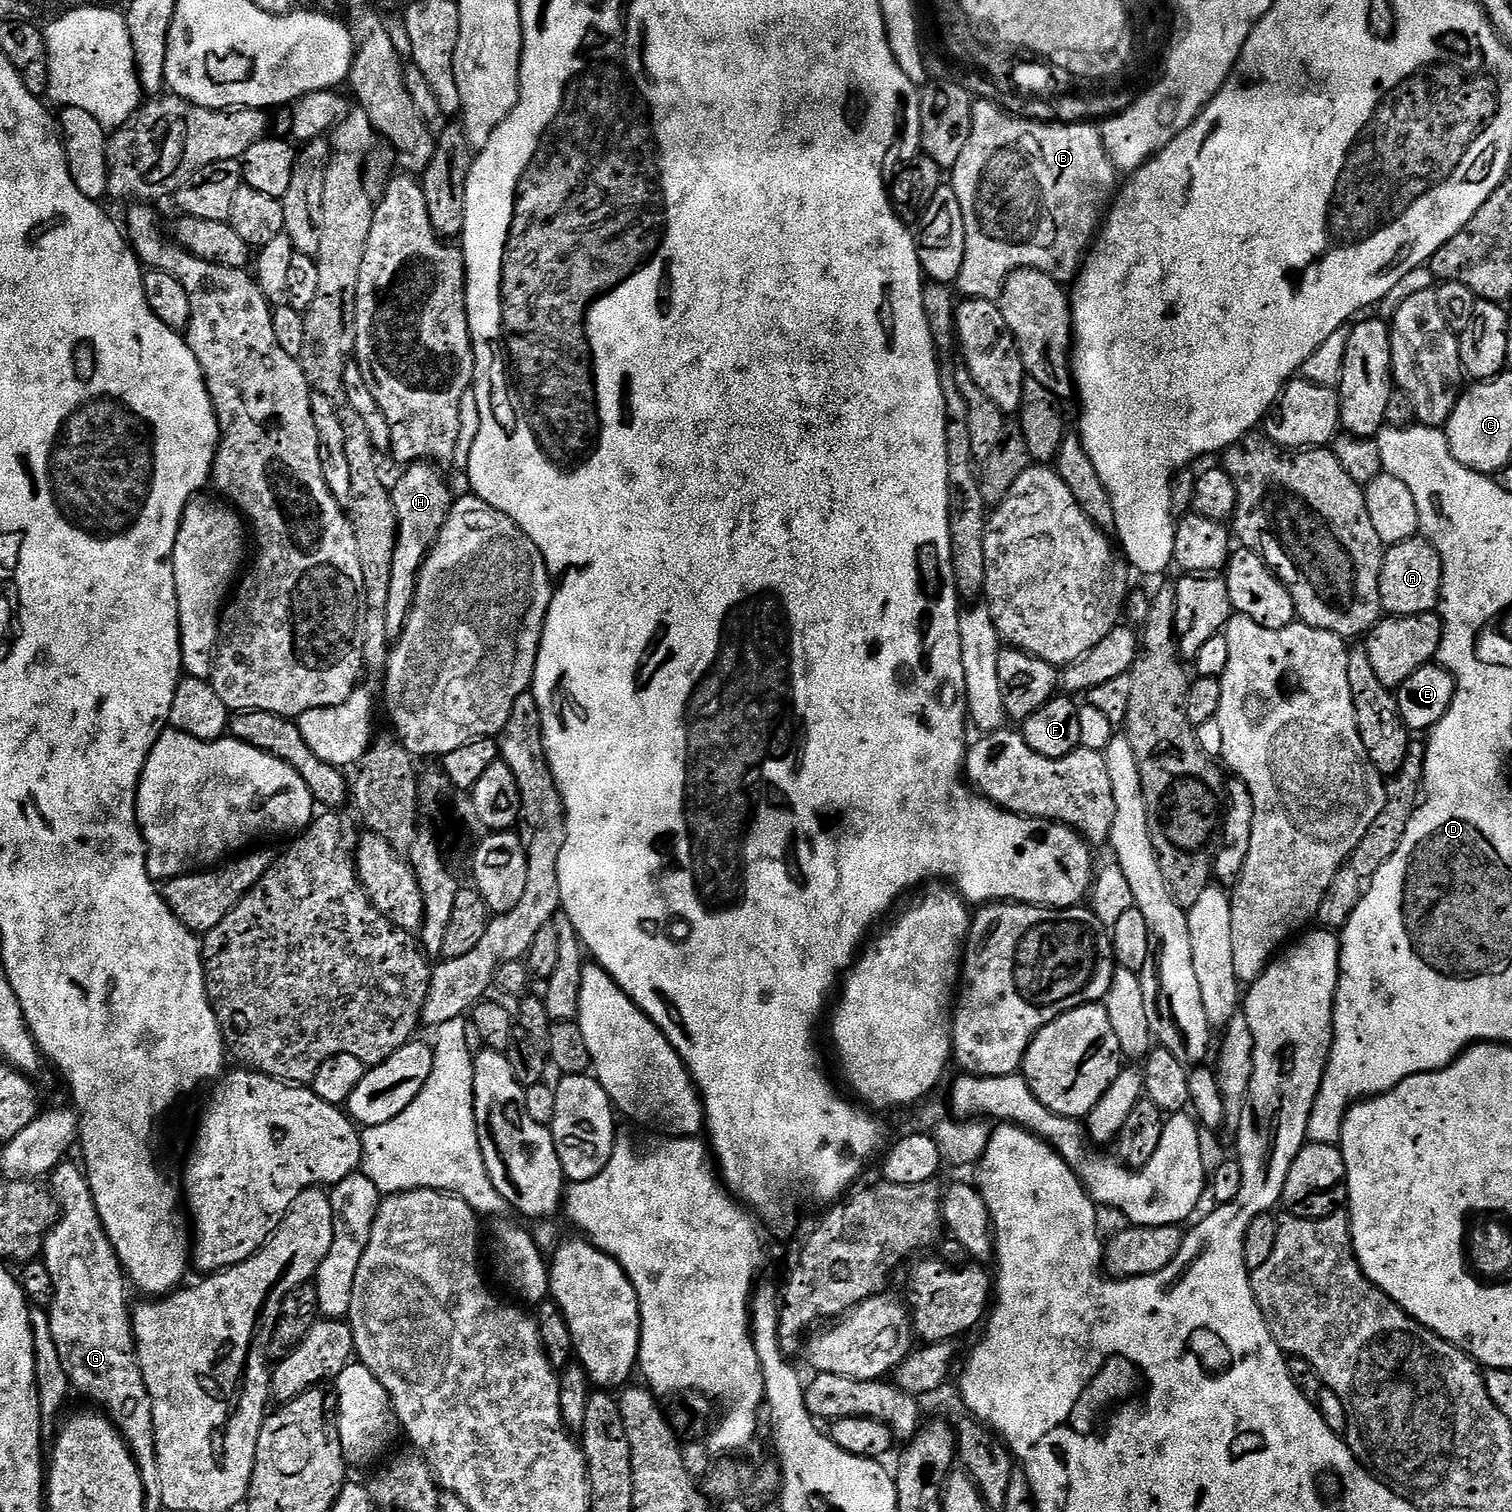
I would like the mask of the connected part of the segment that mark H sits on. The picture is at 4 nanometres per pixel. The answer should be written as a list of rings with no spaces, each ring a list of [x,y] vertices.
[[[417,462],[407,465],[404,473],[396,480],[396,485],[391,485],[390,491],[394,502],[394,514],[396,515],[396,545],[394,546],[394,563],[390,573],[390,598],[386,602],[386,630],[389,634],[399,634],[404,629],[406,618],[412,609],[416,583],[420,567],[424,564],[432,544],[438,538],[438,534],[444,529],[444,523],[454,503],[454,495],[448,489],[448,484],[435,472],[433,465],[428,462]]]

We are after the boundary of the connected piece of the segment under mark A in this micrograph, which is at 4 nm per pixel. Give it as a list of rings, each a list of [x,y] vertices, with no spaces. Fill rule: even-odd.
[[[1413,538],[1385,551],[1380,575],[1380,597],[1388,616],[1417,616],[1436,612],[1442,586],[1442,558],[1430,541]]]

